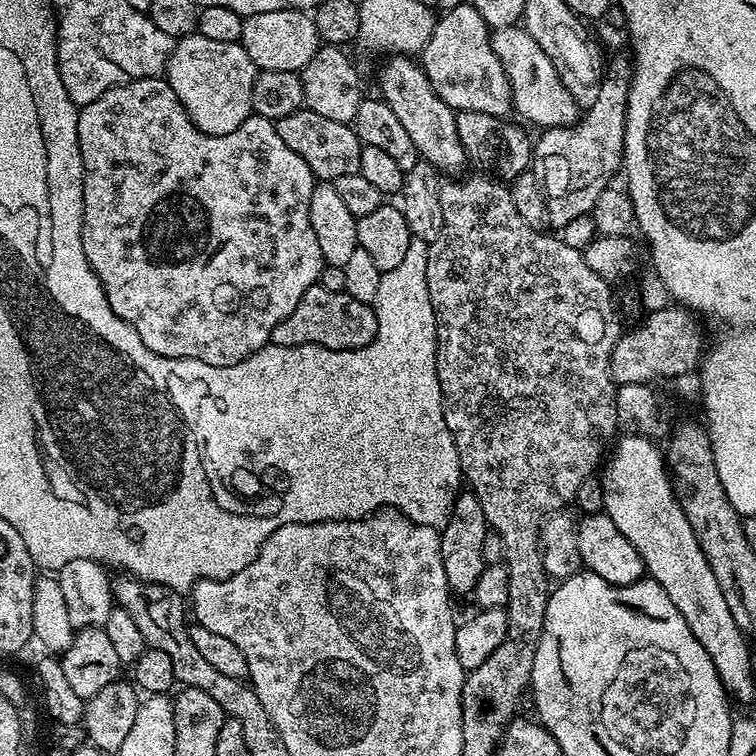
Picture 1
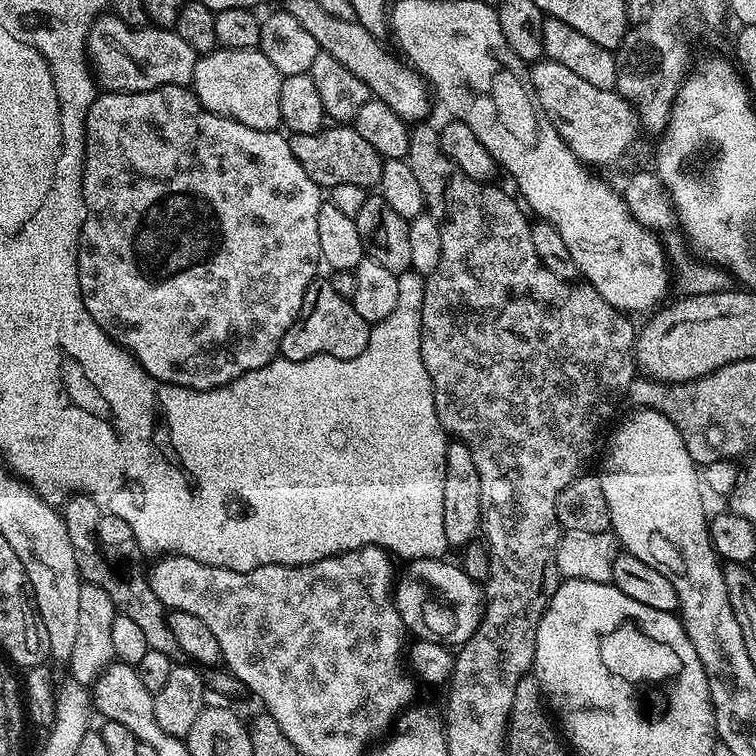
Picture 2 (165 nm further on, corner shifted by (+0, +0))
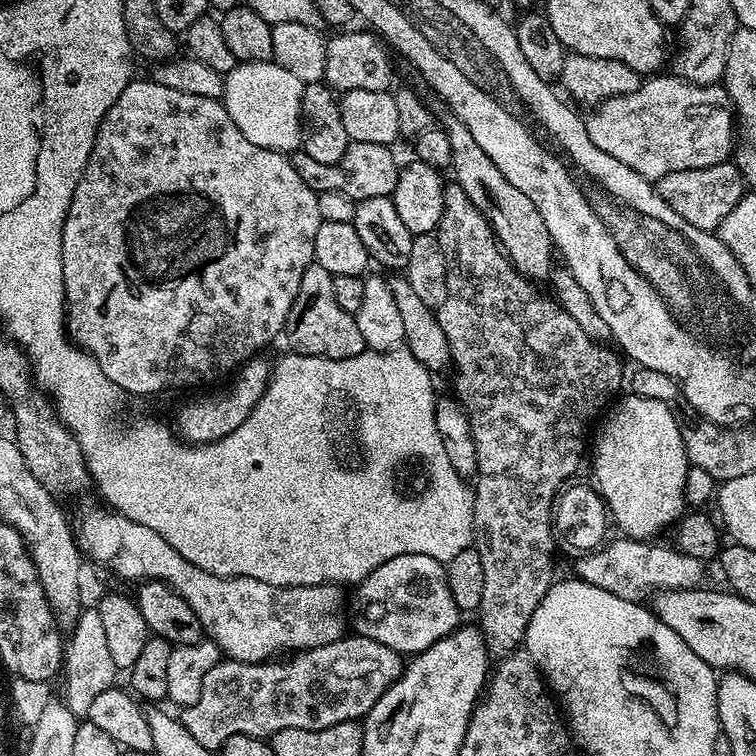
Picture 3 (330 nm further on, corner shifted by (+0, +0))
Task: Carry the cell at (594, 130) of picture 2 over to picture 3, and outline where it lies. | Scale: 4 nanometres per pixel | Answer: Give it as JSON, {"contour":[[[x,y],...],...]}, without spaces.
{"contour":[[[656,74],[638,90],[595,105],[584,126],[590,142],[642,178],[657,182],[672,171],[698,170],[733,155],[734,109],[720,84],[692,84],[675,74]]]}

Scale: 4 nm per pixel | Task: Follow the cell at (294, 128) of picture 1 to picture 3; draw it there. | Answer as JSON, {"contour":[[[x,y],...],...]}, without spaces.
{"contour":[[[351,142],[346,154],[336,164],[318,162],[310,158],[303,150],[291,153],[290,159],[294,170],[298,170],[298,178],[306,182],[314,191],[338,190],[357,202],[366,198],[378,198],[379,196],[391,196],[394,186],[398,186],[398,174],[401,165],[396,164],[396,156],[393,149],[386,144],[374,142]]]}

